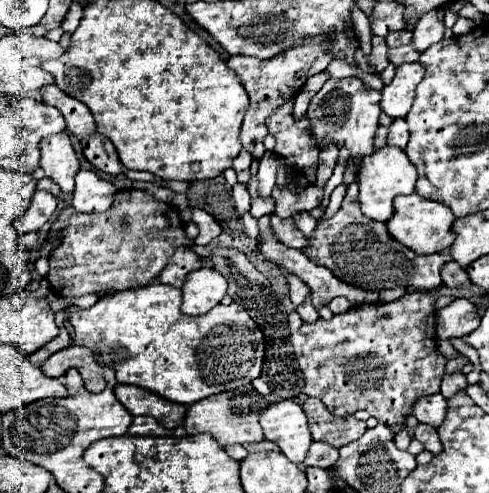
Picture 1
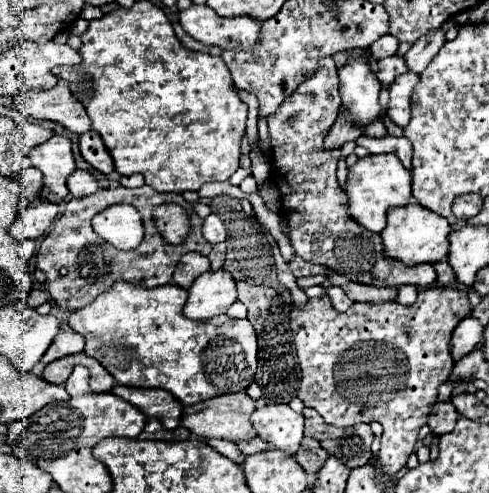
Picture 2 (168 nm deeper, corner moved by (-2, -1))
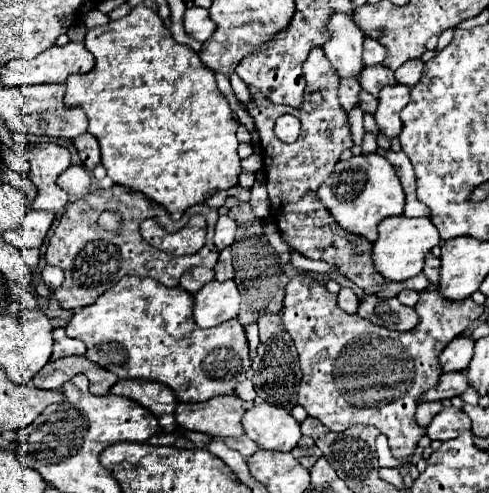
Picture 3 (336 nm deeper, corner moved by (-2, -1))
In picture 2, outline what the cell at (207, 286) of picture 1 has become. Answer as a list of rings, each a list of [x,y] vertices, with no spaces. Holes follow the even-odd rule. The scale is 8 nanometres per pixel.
[[[206,271],[188,289],[184,315],[194,321],[210,319],[228,311],[236,301],[236,285],[228,271]]]

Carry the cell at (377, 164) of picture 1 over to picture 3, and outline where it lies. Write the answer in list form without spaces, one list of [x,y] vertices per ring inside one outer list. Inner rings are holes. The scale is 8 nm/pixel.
[[[378,153],[350,157],[346,163],[340,163],[340,167],[318,187],[318,199],[344,231],[372,243],[378,239],[378,223],[390,215],[402,215],[404,211],[404,189],[394,167]]]

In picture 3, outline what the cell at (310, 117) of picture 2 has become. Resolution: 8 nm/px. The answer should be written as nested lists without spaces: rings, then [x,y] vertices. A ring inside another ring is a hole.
[[[314,47],[304,63],[304,77],[306,77],[306,103],[298,111],[292,111],[292,107],[274,105],[258,89],[250,89],[250,103],[248,111],[254,117],[256,129],[260,133],[260,147],[262,147],[262,159],[264,159],[264,171],[266,171],[266,183],[270,187],[268,199],[270,207],[276,219],[276,225],[284,237],[284,241],[298,253],[302,253],[308,259],[322,259],[330,265],[338,265],[342,275],[346,275],[352,283],[356,283],[360,289],[364,289],[368,295],[376,295],[382,299],[396,297],[404,289],[412,289],[422,293],[430,283],[424,273],[418,277],[412,277],[402,283],[394,283],[384,279],[372,265],[372,243],[364,237],[356,237],[352,233],[346,233],[334,217],[328,215],[328,211],[322,211],[320,201],[316,197],[316,191],[320,183],[334,171],[334,165],[340,159],[340,153],[344,149],[352,149],[352,137],[348,131],[348,117],[346,111],[340,107],[336,99],[336,87],[338,87],[338,73],[334,73],[334,67],[326,59],[322,47]],[[314,91],[322,93],[320,105],[310,105],[310,95]],[[328,99],[334,99],[330,105]],[[282,113],[296,113],[300,119],[300,137],[288,145],[282,143],[274,135],[274,121]]]

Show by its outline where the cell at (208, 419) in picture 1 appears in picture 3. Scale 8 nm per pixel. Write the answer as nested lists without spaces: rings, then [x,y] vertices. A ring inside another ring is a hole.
[[[222,395],[204,403],[178,403],[174,411],[180,427],[208,433],[212,437],[240,437],[244,401],[238,395]]]

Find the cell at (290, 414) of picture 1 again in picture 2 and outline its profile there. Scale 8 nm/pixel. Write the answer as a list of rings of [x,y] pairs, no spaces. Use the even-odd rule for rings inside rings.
[[[270,403],[252,413],[252,423],[258,437],[274,445],[276,449],[294,455],[304,439],[304,415],[290,409],[284,403]]]

